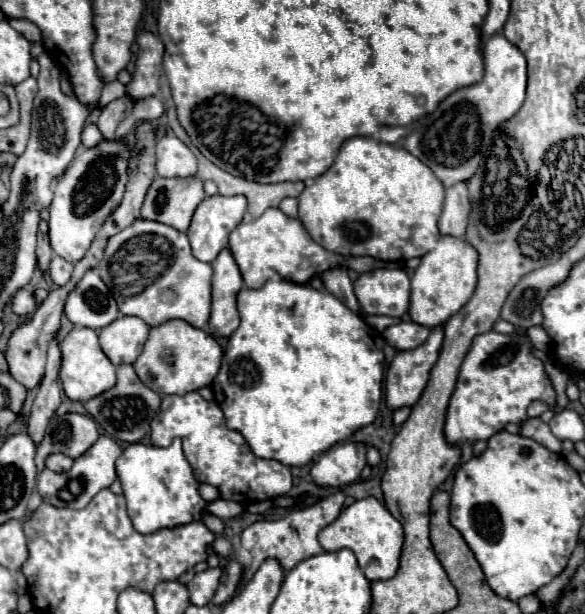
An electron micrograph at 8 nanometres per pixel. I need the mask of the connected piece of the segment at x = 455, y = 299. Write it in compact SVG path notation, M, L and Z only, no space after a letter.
M441 236L433 252L421 258L419 268L411 278L409 316L415 324L437 328L457 314L471 298L477 286L477 252L461 238Z

